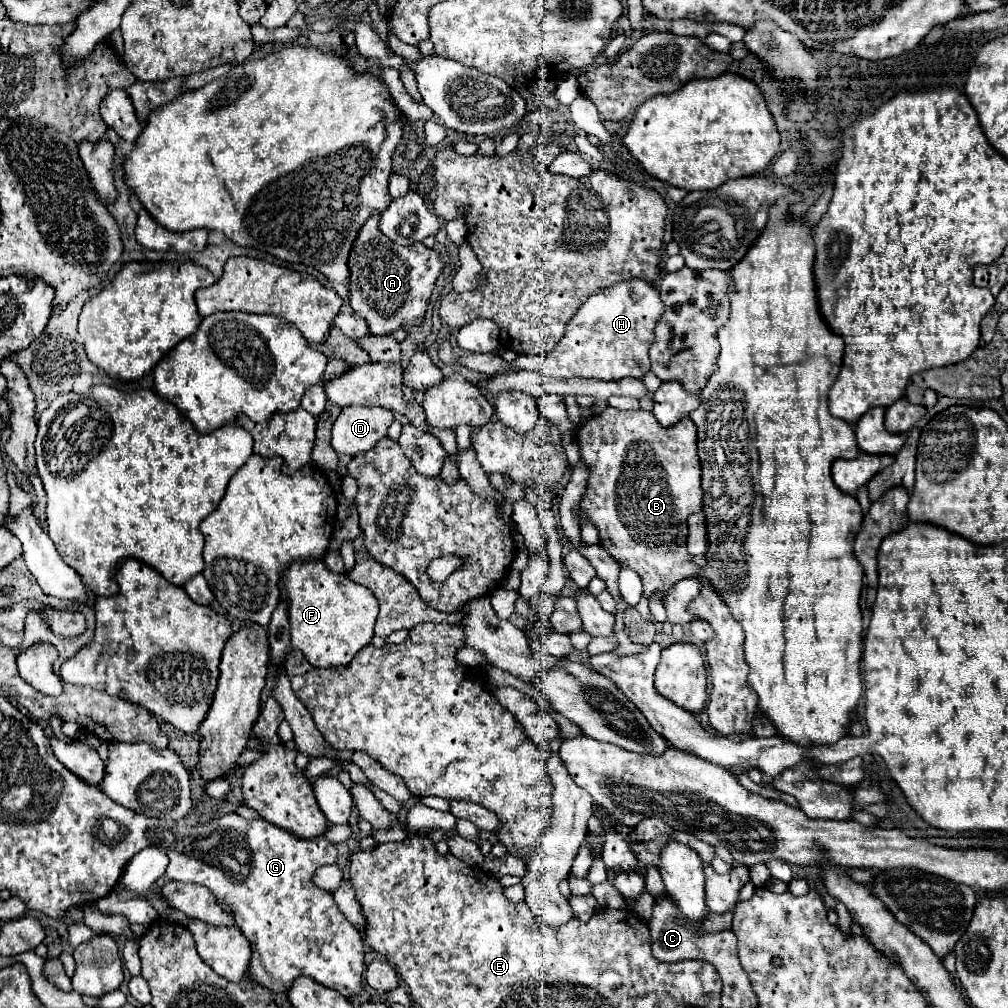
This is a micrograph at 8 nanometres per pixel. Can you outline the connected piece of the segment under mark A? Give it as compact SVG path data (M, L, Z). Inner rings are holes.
M374 213L370 223L360 229L350 253L350 305L356 315L366 319L370 333L390 335L400 327L422 323L444 263L436 251L422 243L410 247L394 245L394 241L378 231L378 217L380 213Z

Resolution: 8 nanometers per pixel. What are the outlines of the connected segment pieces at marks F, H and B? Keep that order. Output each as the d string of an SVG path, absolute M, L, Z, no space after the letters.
M294 561L286 567L280 579L280 587L286 593L288 599L288 613L290 613L290 635L292 635L292 647L302 651L306 659L316 667L340 667L350 665L354 655L370 645L374 635L374 623L378 617L378 599L370 589L360 587L344 573L330 573L322 561Z
M630 279L602 289L576 311L576 315L566 325L564 337L558 341L552 353L546 355L544 367L540 369L546 377L594 377L602 381L618 381L624 377L642 379L650 371L648 349L654 343L654 327L664 313L664 303L658 289L642 279Z
M606 407L606 411L584 423L576 435L582 461L590 469L580 517L588 519L598 529L598 545L614 557L620 569L632 569L640 575L642 597L650 599L658 593L658 601L664 605L668 591L678 581L698 575L698 565L686 549L686 521L692 513L702 509L702 467L696 451L696 427L692 419L682 419L666 429L648 411L620 411Z

